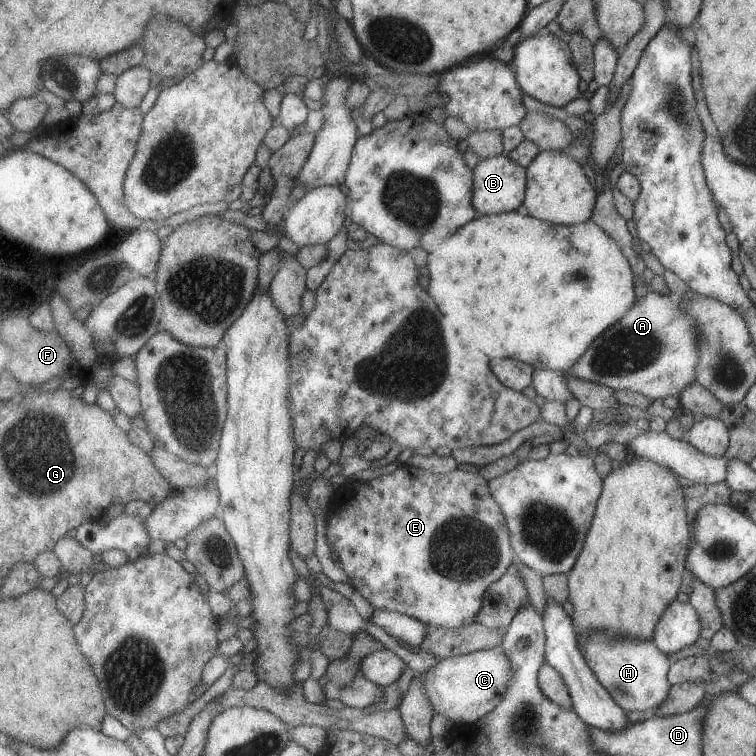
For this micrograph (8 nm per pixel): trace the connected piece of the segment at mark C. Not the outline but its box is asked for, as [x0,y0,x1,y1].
[421,645,512,724]

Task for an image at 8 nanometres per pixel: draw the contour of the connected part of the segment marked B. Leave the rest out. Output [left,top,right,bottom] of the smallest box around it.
[472,153,526,215]

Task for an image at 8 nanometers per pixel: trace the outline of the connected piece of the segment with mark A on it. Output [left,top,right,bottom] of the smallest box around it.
[569,289,698,400]

